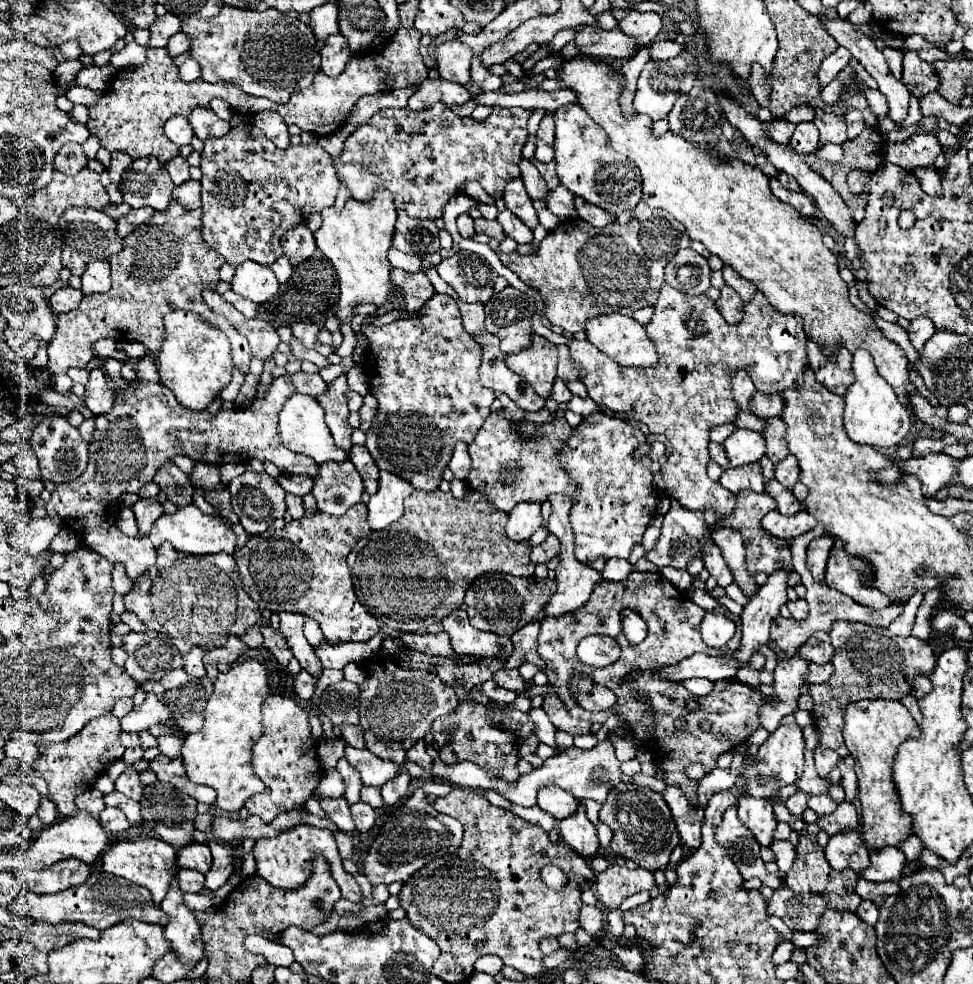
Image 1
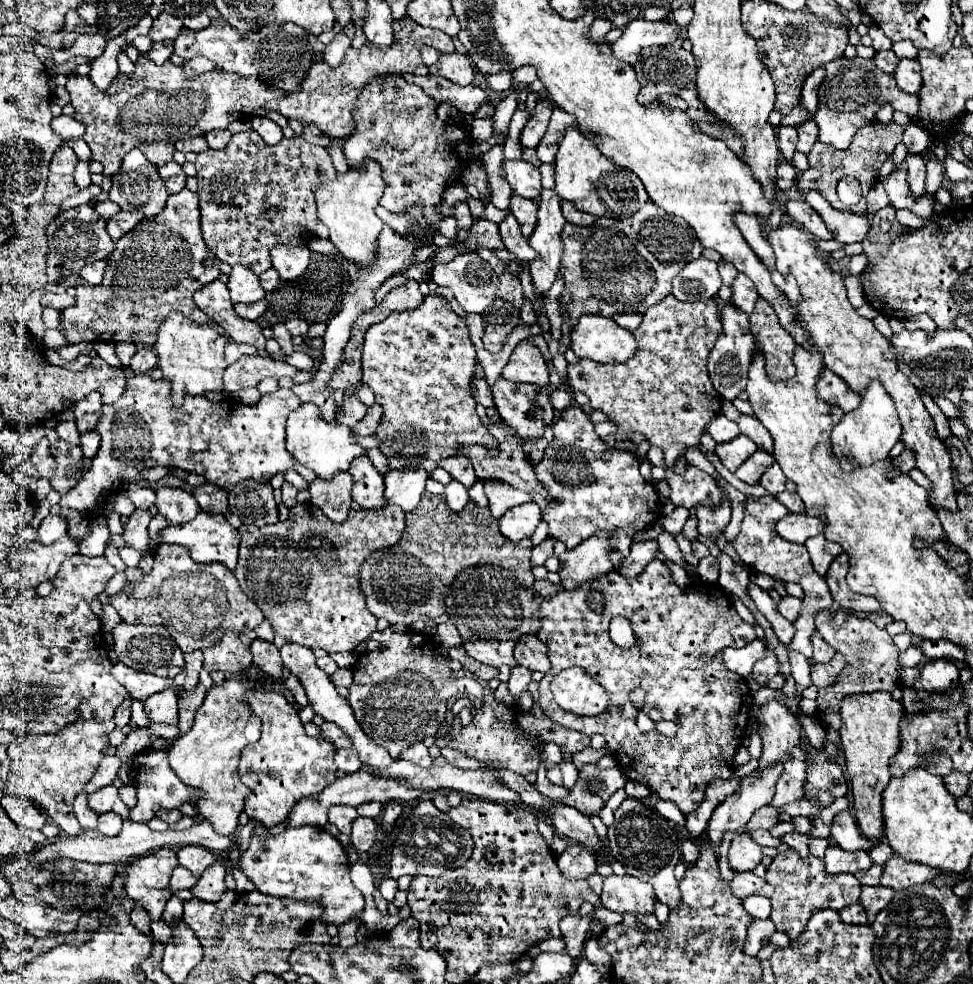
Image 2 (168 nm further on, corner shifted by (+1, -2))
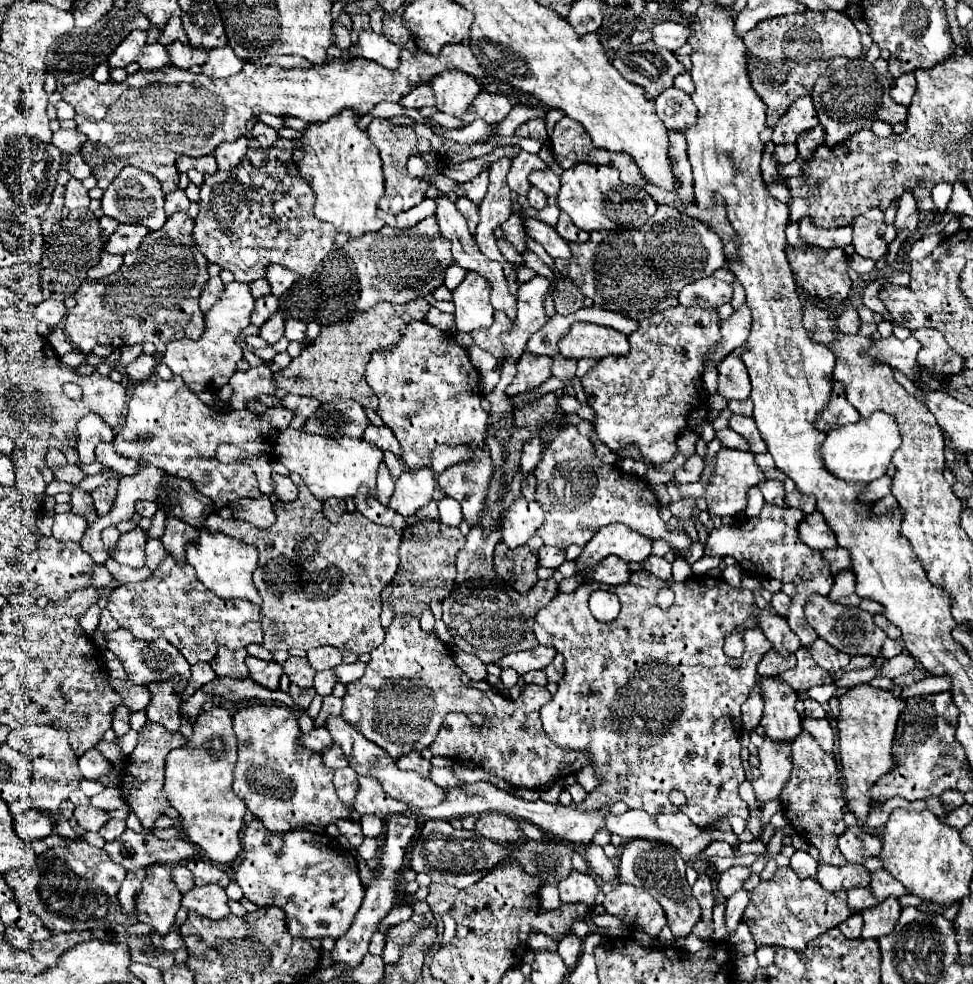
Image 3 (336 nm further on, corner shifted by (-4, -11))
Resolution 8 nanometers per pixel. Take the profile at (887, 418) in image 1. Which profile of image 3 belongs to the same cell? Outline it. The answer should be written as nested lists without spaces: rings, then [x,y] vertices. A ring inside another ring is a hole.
[[[872,413],[868,419],[860,419],[854,425],[828,431],[828,437],[822,445],[822,457],[826,469],[830,469],[830,473],[838,479],[850,483],[872,483],[886,473],[898,445],[900,433],[894,417],[890,417],[888,413]]]

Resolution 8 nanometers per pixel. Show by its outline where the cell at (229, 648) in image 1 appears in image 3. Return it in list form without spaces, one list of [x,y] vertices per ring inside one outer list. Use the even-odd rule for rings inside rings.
[[[222,645],[216,653],[216,657],[210,661],[210,667],[216,671],[216,675],[244,679],[244,677],[248,677],[248,669],[244,663],[246,657],[248,657],[246,649],[228,649]]]

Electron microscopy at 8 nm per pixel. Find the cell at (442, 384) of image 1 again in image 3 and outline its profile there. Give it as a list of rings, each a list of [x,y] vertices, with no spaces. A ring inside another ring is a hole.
[[[410,321],[406,325],[398,345],[390,349],[378,349],[372,353],[366,365],[366,381],[380,399],[378,413],[382,421],[392,429],[396,435],[402,453],[400,459],[404,461],[406,469],[416,471],[422,467],[430,467],[432,451],[440,443],[470,443],[470,445],[486,445],[486,423],[488,413],[482,411],[480,401],[480,385],[478,385],[478,371],[470,363],[468,351],[462,349],[452,333],[440,331],[438,327],[430,325],[428,321]]]

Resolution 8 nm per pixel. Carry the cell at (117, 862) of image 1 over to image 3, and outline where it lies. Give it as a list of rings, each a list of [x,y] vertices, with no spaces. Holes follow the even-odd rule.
[[[152,865],[152,885],[136,895],[138,921],[150,925],[160,935],[166,935],[174,925],[180,897],[182,895],[172,881],[172,867]]]

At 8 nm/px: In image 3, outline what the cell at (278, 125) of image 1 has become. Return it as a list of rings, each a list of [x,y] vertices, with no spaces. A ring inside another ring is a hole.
[[[256,123],[254,129],[252,129],[252,135],[258,139],[258,143],[260,143],[264,149],[274,147],[274,141],[278,141],[278,137],[280,137],[276,129],[272,129],[272,127],[264,125],[264,123]]]

